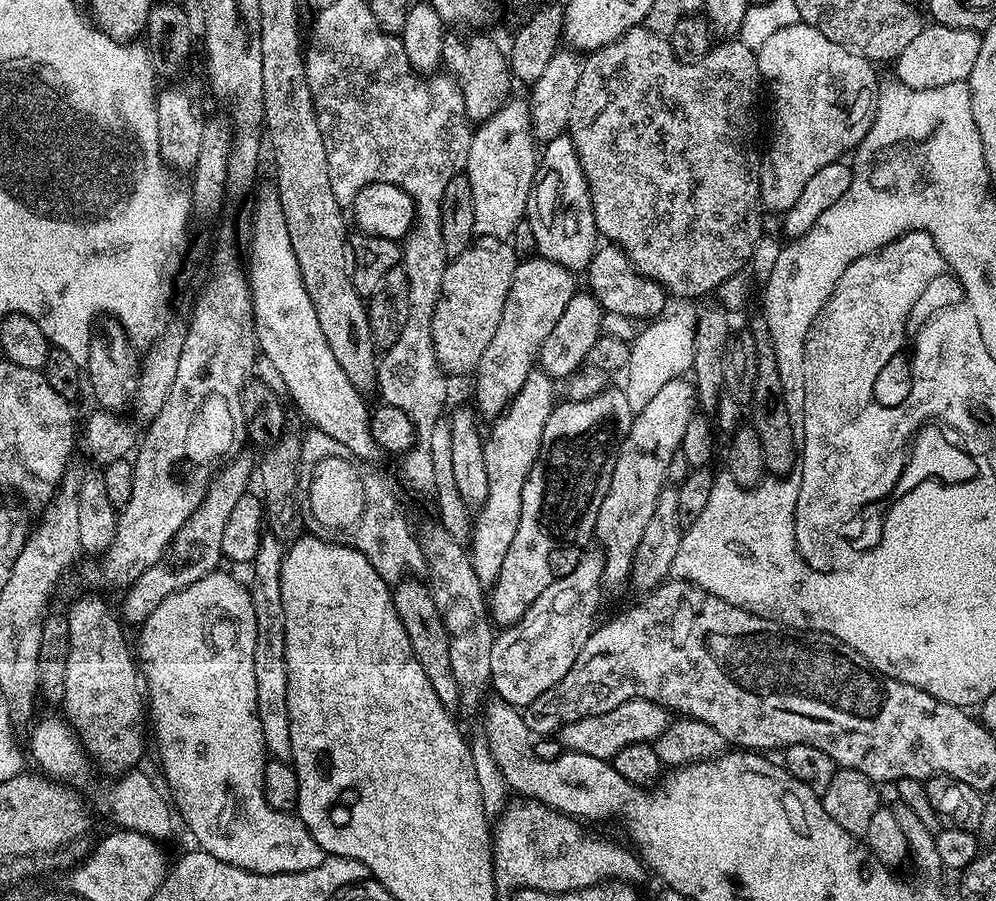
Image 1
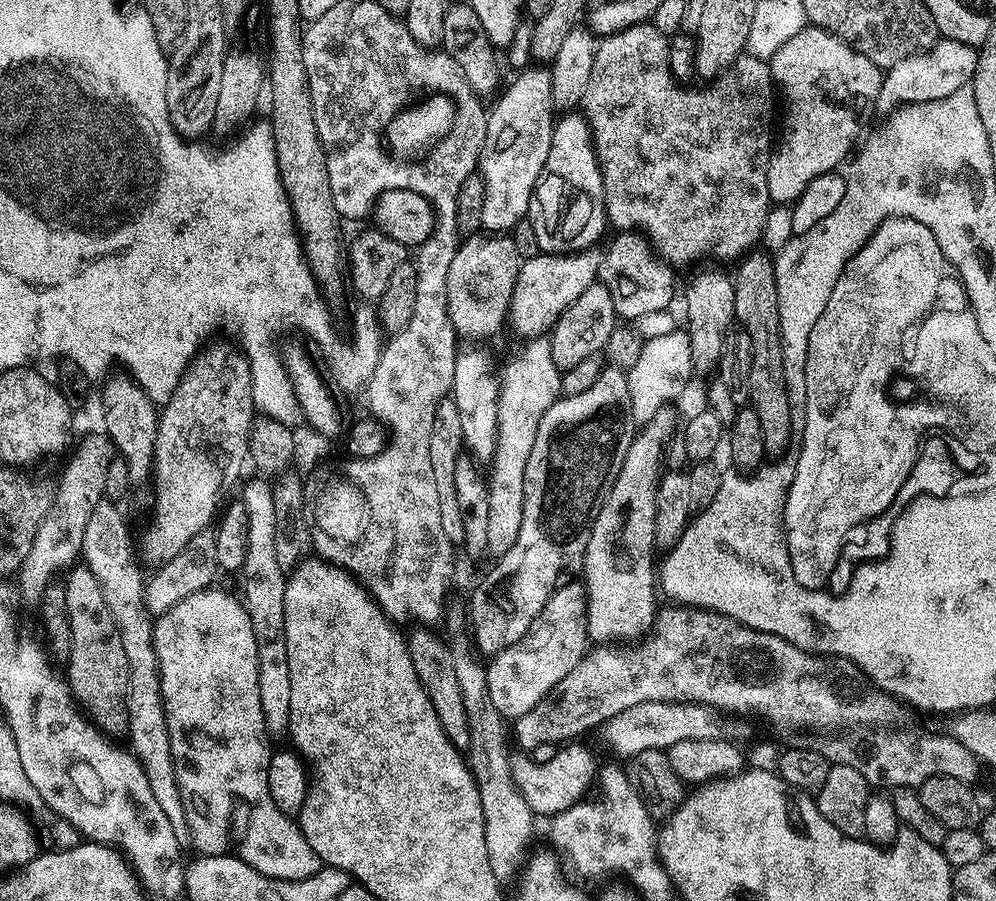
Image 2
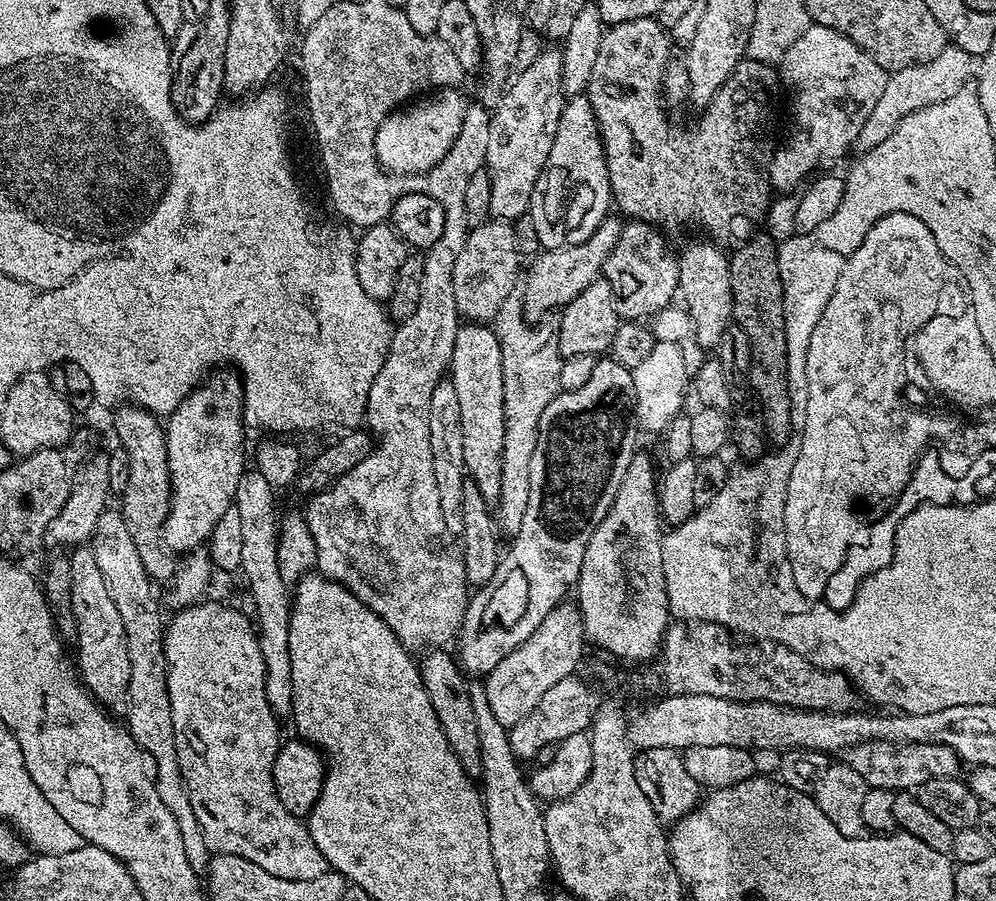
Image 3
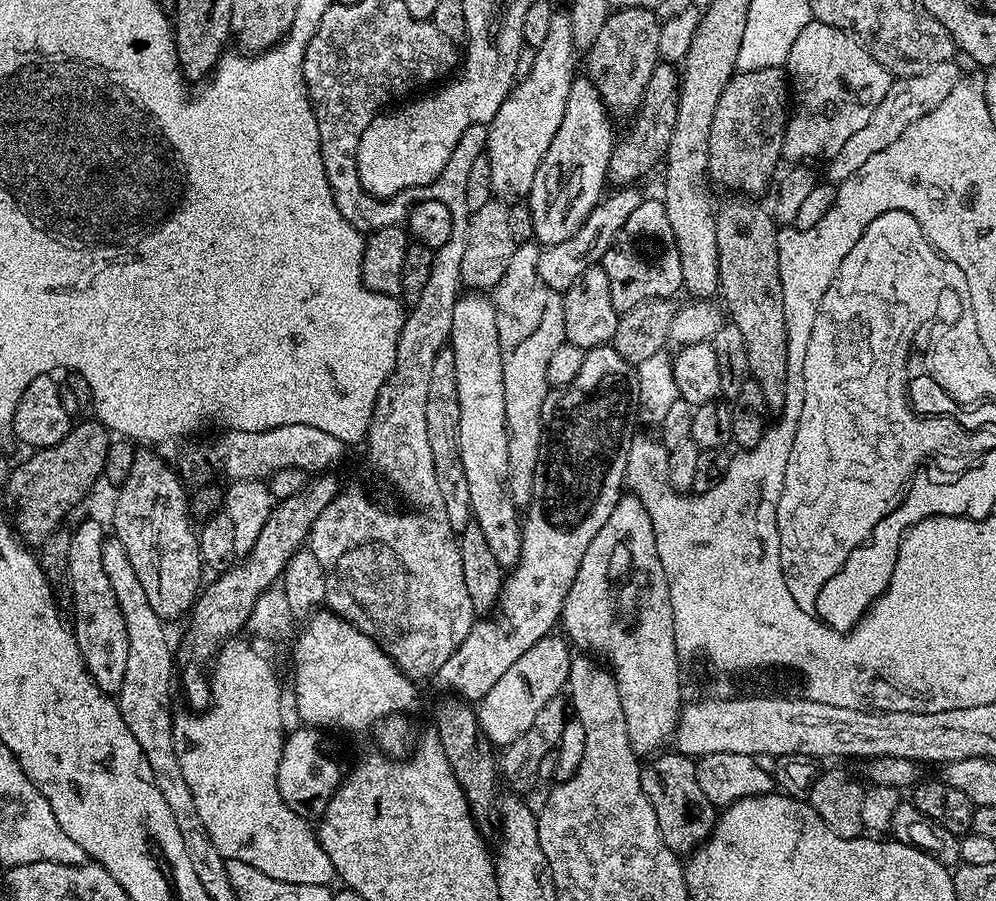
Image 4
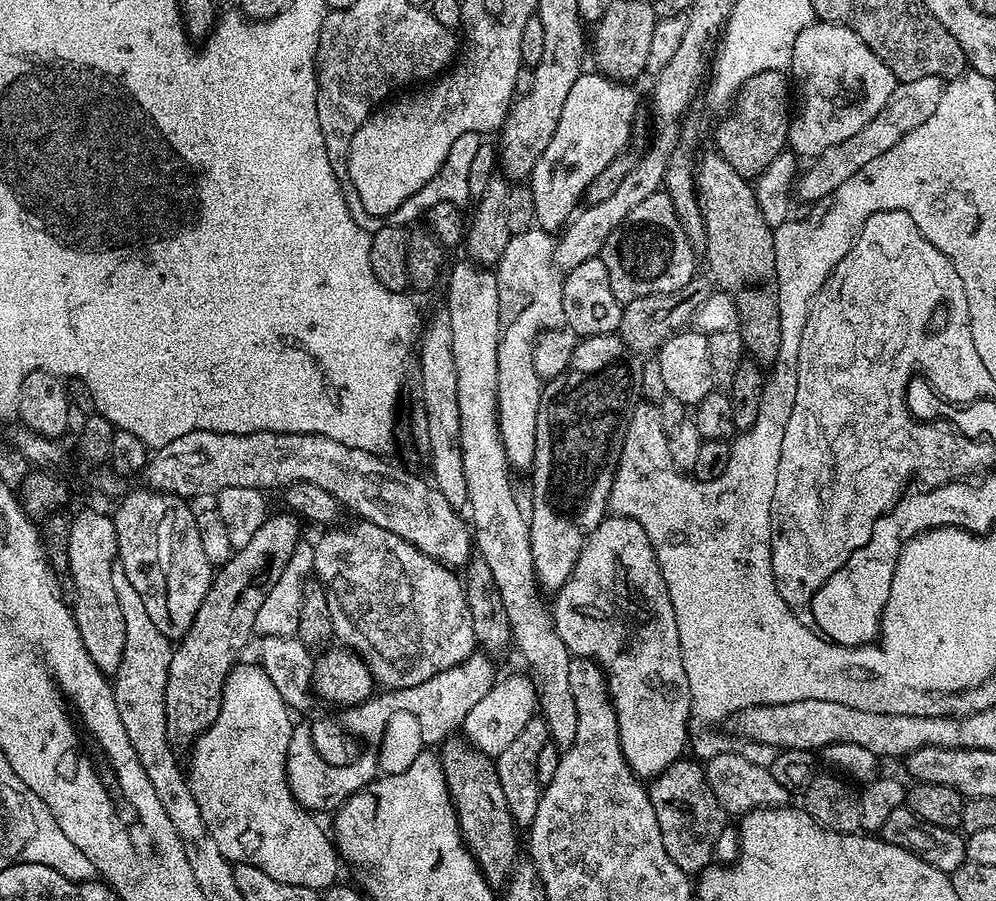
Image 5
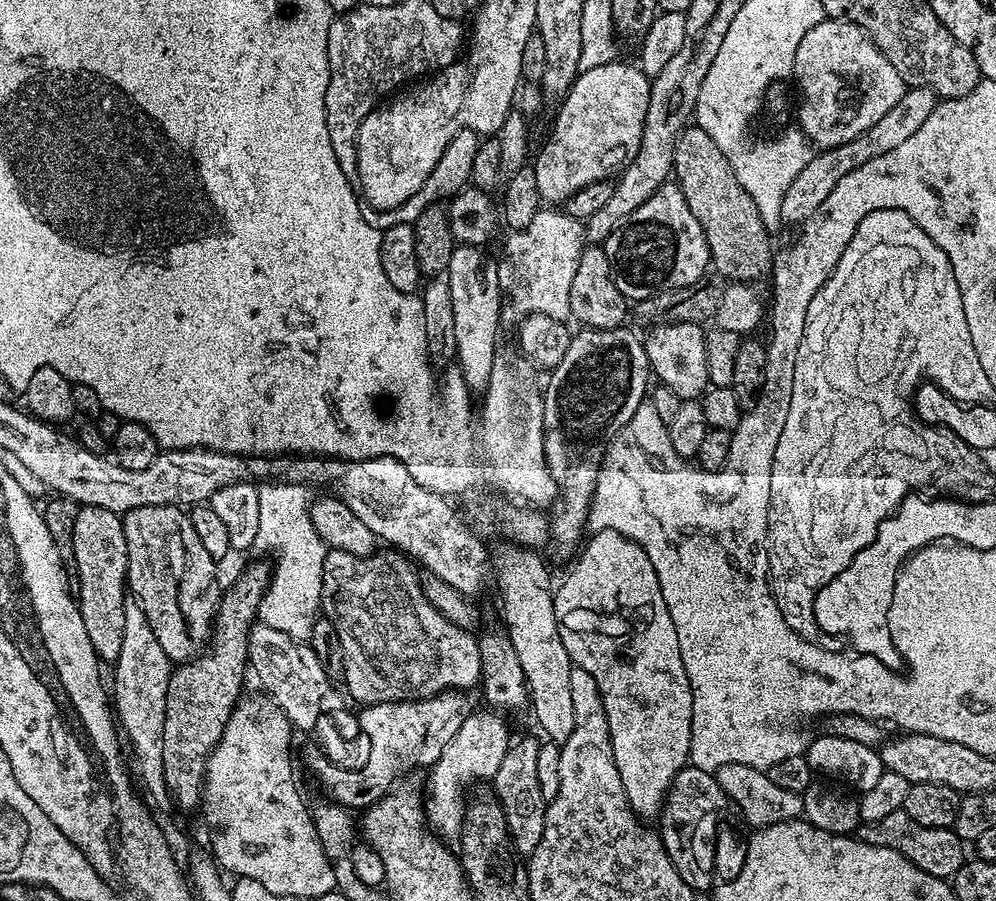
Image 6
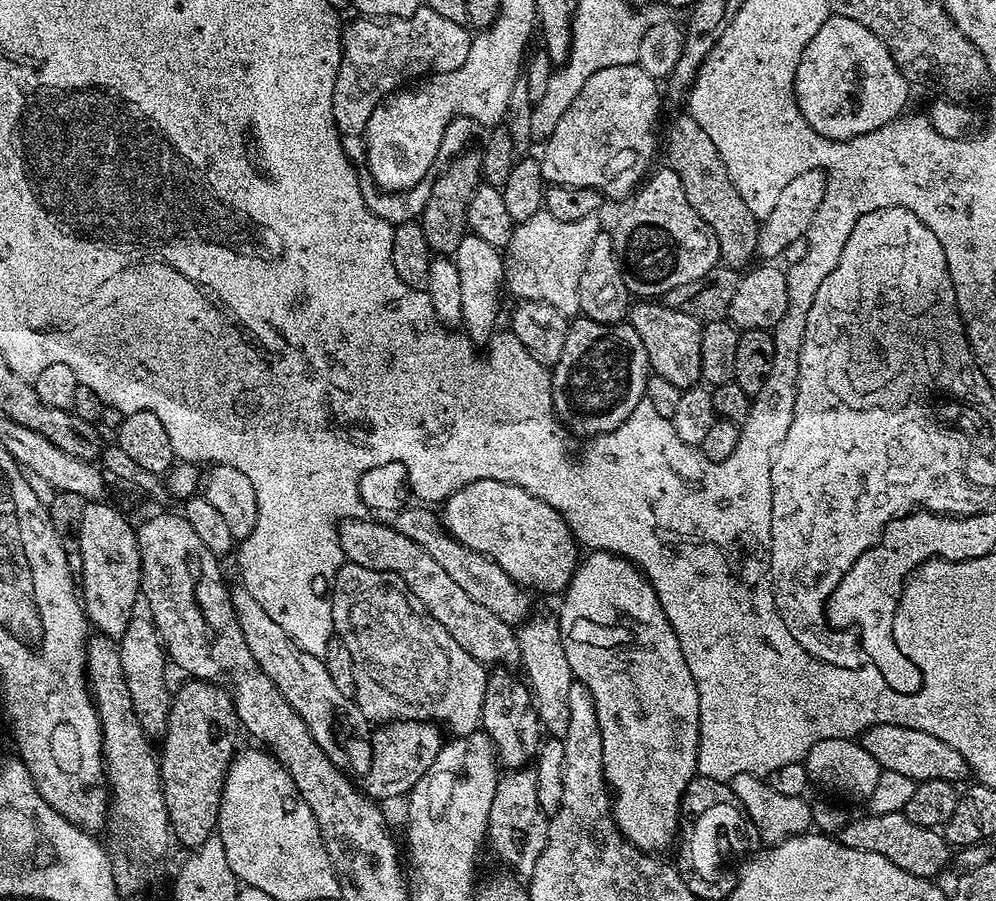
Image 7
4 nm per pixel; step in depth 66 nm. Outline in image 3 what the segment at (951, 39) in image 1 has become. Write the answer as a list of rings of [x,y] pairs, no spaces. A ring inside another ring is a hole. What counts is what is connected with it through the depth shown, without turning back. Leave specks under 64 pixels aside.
[[[946,46],[932,60],[895,69],[889,75],[886,90],[882,90],[882,98],[878,98],[878,106],[874,106],[870,118],[866,118],[866,126],[858,130],[855,151],[860,154],[869,152],[878,142],[891,137],[901,116],[958,94],[958,90],[962,90],[962,86],[973,76],[974,58],[966,50],[955,46]]]

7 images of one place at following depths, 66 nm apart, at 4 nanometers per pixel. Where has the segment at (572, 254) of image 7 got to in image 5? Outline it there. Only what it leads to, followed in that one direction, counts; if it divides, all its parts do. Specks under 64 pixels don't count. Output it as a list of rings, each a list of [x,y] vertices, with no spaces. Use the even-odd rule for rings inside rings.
[[[540,226],[530,228],[527,232],[511,235],[499,261],[494,265],[498,288],[498,430],[502,438],[502,446],[506,450],[506,458],[513,469],[531,469],[536,449],[538,434],[538,406],[540,405],[540,389],[542,381],[534,370],[534,346],[536,337],[541,332],[558,328],[564,324],[562,314],[562,279],[561,269],[554,260],[557,241]]]

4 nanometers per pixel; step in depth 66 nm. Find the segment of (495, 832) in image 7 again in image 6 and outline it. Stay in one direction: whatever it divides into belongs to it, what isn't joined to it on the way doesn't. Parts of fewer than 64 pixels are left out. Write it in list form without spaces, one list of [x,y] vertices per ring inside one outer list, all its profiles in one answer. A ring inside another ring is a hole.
[[[528,736],[509,747],[506,758],[502,758],[502,766],[498,766],[498,774],[492,777],[490,784],[494,786],[494,795],[500,801],[506,814],[508,835],[512,838],[512,846],[520,854],[531,854],[542,842],[542,826],[546,824],[546,802],[542,798],[542,790],[538,786],[538,750],[541,741]]]

